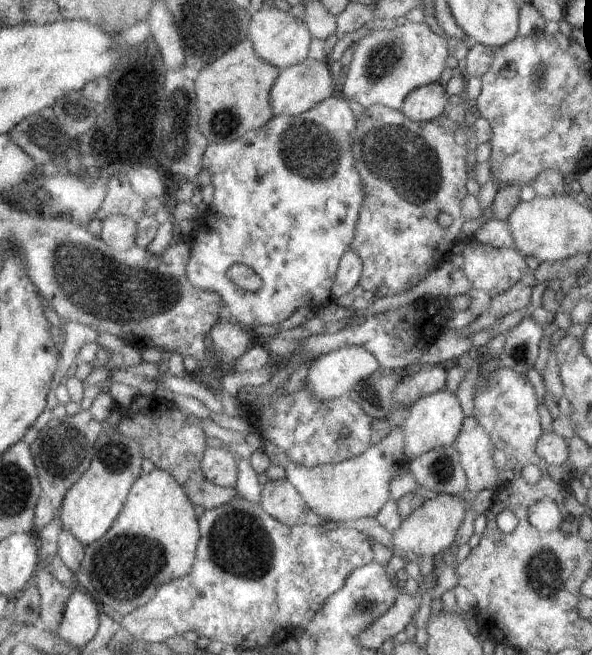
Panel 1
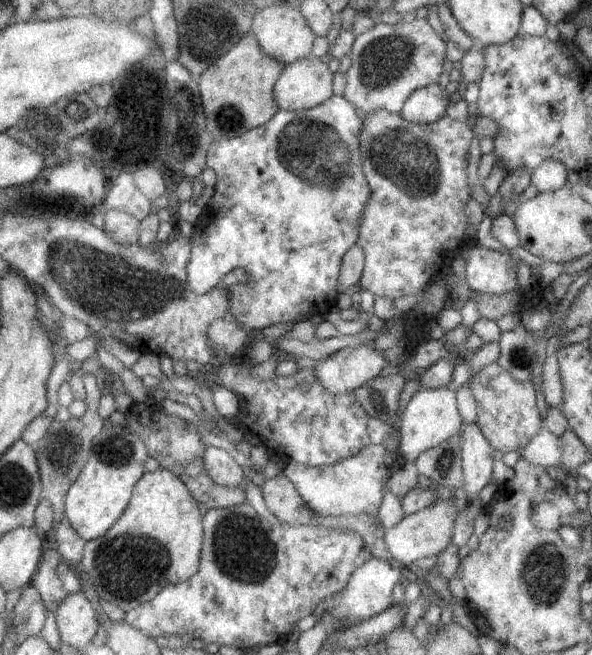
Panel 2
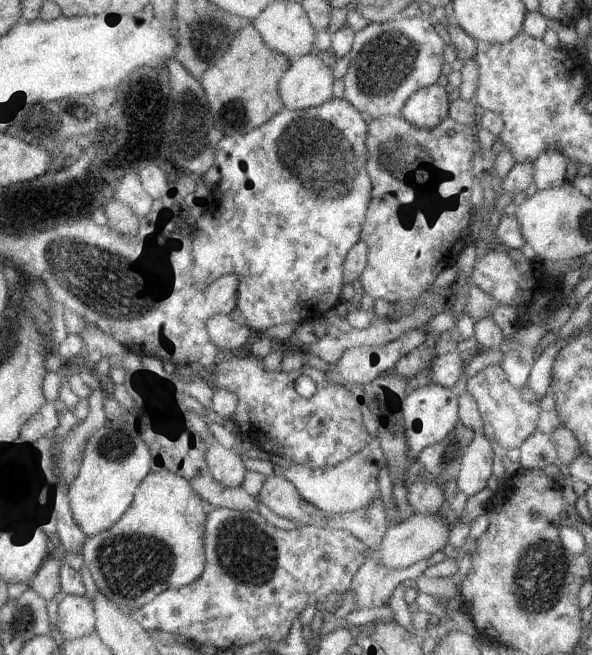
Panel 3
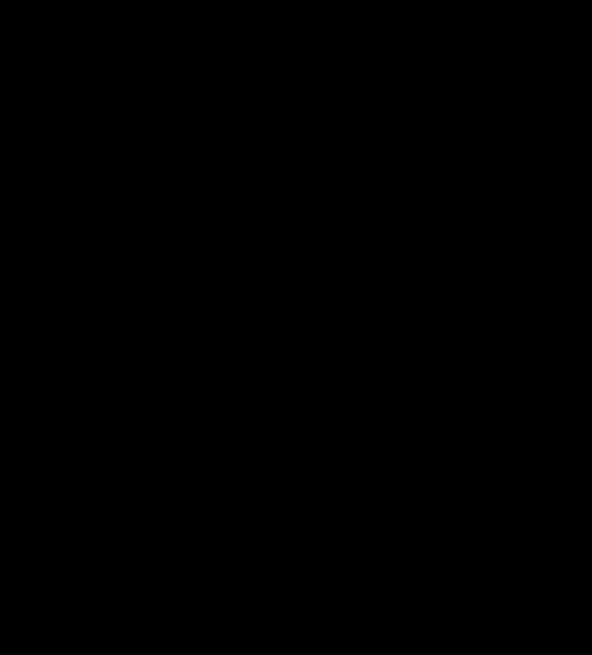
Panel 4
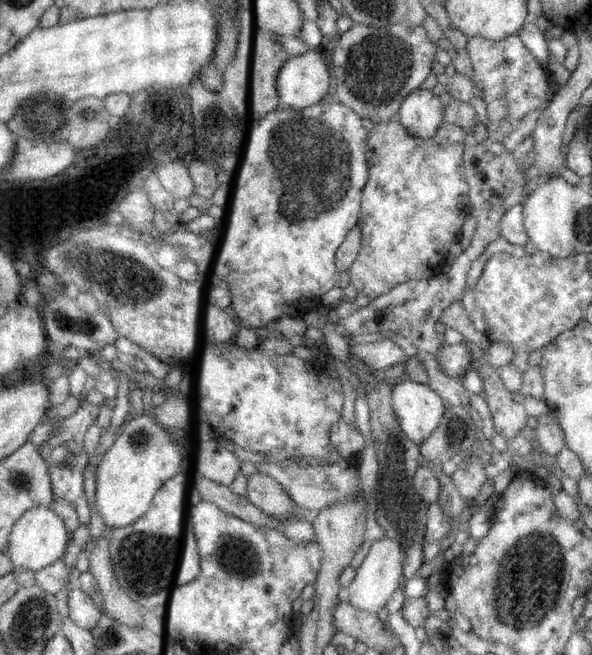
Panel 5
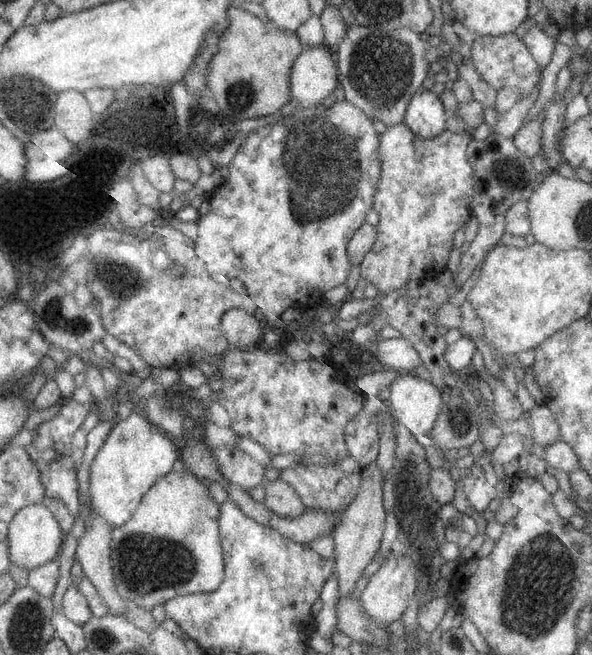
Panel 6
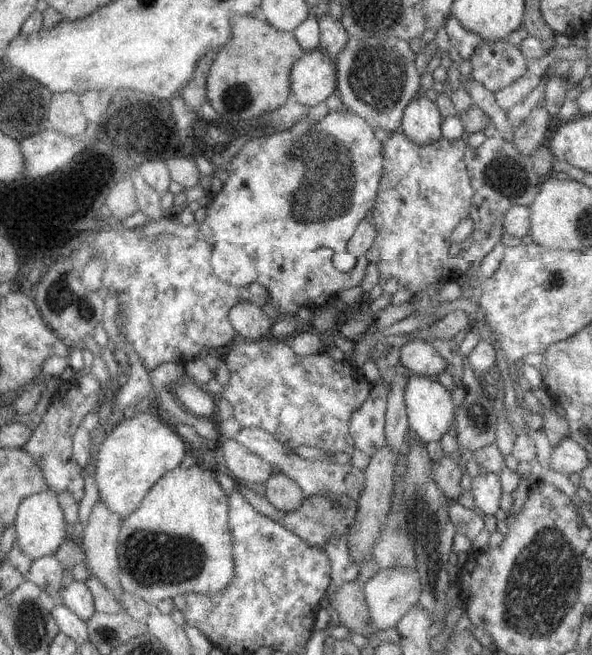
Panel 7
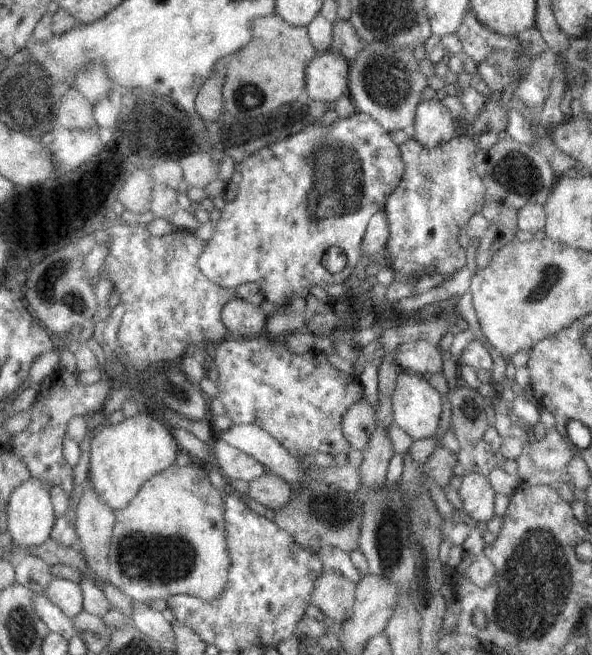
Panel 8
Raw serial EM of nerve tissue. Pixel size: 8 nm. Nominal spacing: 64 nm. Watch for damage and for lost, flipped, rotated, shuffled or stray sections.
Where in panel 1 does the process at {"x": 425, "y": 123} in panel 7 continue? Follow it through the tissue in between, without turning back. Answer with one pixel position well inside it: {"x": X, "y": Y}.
{"x": 428, "y": 103}

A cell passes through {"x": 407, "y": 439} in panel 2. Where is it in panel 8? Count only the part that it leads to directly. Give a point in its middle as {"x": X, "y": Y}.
{"x": 417, "y": 406}

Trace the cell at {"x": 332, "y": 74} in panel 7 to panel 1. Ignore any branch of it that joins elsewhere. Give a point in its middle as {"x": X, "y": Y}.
{"x": 301, "y": 87}

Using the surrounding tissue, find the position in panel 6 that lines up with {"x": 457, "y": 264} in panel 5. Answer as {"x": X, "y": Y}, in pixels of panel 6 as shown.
{"x": 459, "y": 261}

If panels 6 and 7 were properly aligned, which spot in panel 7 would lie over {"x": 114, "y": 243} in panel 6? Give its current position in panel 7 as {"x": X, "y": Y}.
{"x": 118, "y": 239}

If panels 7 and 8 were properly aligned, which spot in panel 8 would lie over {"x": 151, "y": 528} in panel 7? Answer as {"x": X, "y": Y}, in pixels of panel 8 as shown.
{"x": 141, "y": 528}

